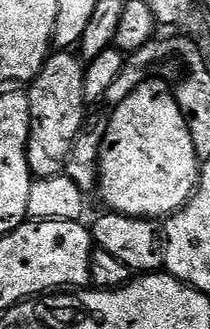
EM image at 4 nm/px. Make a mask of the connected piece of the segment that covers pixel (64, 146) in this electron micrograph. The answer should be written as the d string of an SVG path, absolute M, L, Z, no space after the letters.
M56 51L44 63L44 68L27 86L30 103L30 135L28 136L28 166L33 178L59 177L72 159L72 148L86 120L86 65L75 52Z

